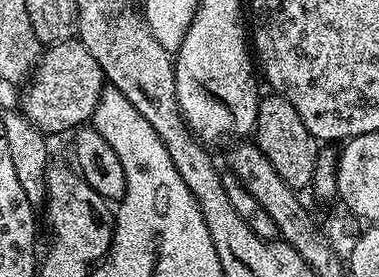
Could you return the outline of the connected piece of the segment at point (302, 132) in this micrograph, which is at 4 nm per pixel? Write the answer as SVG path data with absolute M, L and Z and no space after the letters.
M276 94L257 101L257 126L255 129L257 149L275 166L275 174L287 182L295 190L308 189L315 174L315 158L319 151L319 141L303 126L303 118L299 118L295 106L287 102L287 98Z

